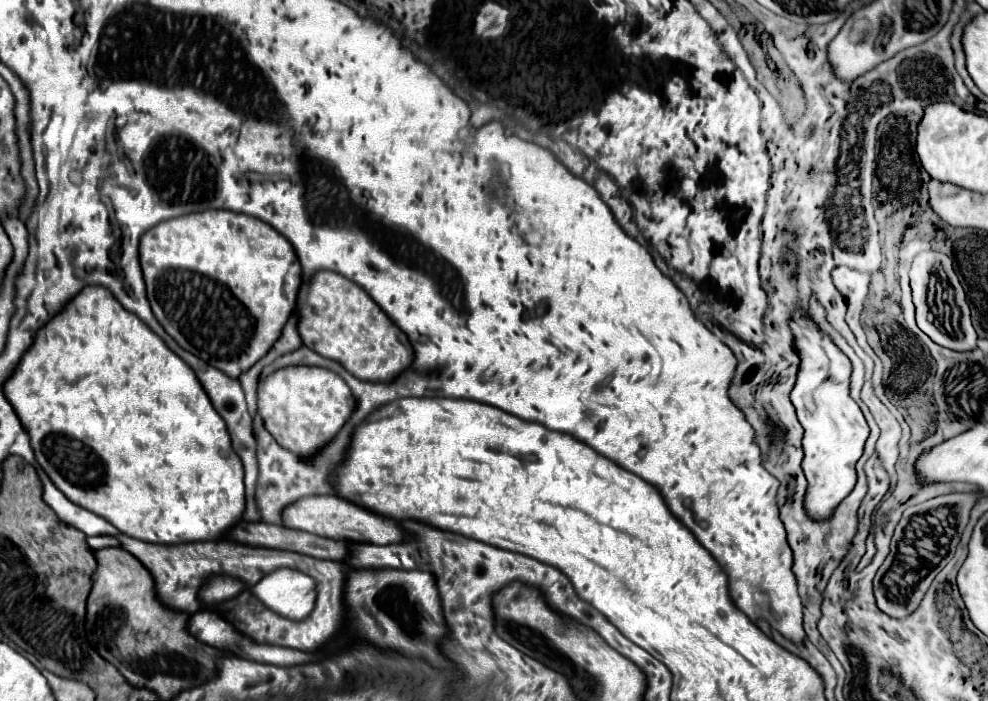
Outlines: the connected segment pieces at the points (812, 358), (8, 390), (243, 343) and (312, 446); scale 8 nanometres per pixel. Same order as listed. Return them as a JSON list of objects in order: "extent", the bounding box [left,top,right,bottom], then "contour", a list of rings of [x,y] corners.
[{"extent":[791,310,869,520],"contour":[[[799,310],[793,314],[791,328],[795,334],[797,354],[801,356],[801,368],[797,374],[797,384],[791,392],[791,402],[805,430],[805,456],[801,468],[807,478],[807,492],[803,498],[803,506],[811,520],[829,520],[841,500],[845,500],[857,484],[855,464],[863,454],[869,426],[863,418],[861,408],[849,396],[849,358]]]},{"extent":[5,286,245,544],"contour":[[[101,286],[83,288],[79,296],[65,306],[65,310],[61,310],[53,320],[49,320],[45,328],[37,332],[35,346],[29,348],[29,352],[25,352],[25,356],[21,358],[21,364],[17,366],[17,372],[9,378],[9,382],[5,382],[5,396],[31,436],[37,462],[49,474],[55,486],[73,504],[105,518],[121,534],[133,536],[143,542],[153,542],[153,544],[191,544],[191,542],[207,542],[207,540],[215,542],[215,540],[223,540],[231,532],[231,528],[235,528],[235,524],[243,520],[245,486],[243,486],[241,460],[233,452],[225,422],[221,420],[221,416],[217,416],[217,410],[213,408],[195,372],[173,350],[169,350],[167,344],[155,332],[151,332],[145,322],[141,322],[131,312],[125,312],[125,308],[119,306],[117,300],[113,300],[113,294],[107,288],[101,288]]]},{"extent":[141,210,301,378],"contour":[[[205,210],[153,226],[141,236],[141,268],[151,308],[161,326],[181,344],[213,368],[239,378],[259,362],[279,340],[283,326],[297,306],[301,288],[301,264],[289,240],[259,218],[231,210]]]},{"extent":[259,366,355,458],"contour":[[[289,366],[277,370],[259,382],[259,408],[265,428],[289,452],[301,458],[315,458],[323,446],[345,426],[355,412],[355,398],[351,388],[335,372],[313,366]]]}]

